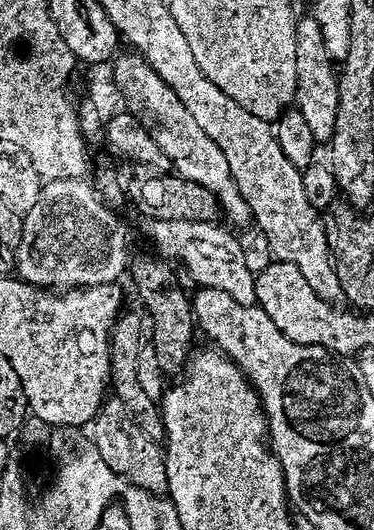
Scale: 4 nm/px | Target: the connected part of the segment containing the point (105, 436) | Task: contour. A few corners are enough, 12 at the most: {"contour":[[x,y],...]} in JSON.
{"contour":[[111,395],[94,415],[92,446],[128,482],[167,491],[159,441]]}

